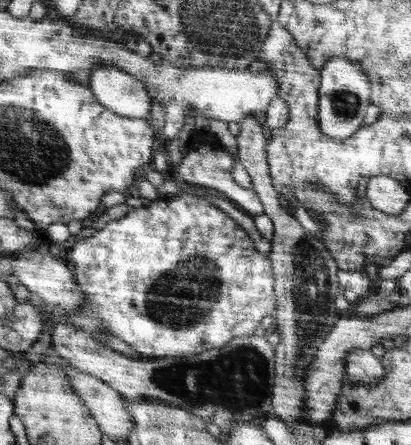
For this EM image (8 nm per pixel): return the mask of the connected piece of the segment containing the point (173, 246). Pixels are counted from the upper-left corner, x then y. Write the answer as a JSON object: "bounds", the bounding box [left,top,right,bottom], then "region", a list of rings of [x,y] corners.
{"bounds":[65,194,275,358],"region":[[[179,194],[171,199],[157,199],[148,206],[129,209],[127,214],[120,219],[108,221],[107,224],[85,240],[79,240],[71,248],[65,251],[75,280],[82,287],[85,301],[81,305],[81,313],[71,314],[70,321],[77,330],[85,330],[95,335],[99,330],[107,330],[119,340],[124,341],[129,347],[138,351],[144,358],[162,358],[165,356],[198,355],[198,353],[209,352],[211,349],[224,348],[231,341],[238,339],[241,335],[254,335],[253,331],[259,327],[261,319],[267,315],[273,316],[275,311],[275,297],[273,293],[273,263],[265,255],[261,255],[247,237],[247,232],[227,213],[219,209],[214,203],[193,194]]]}

